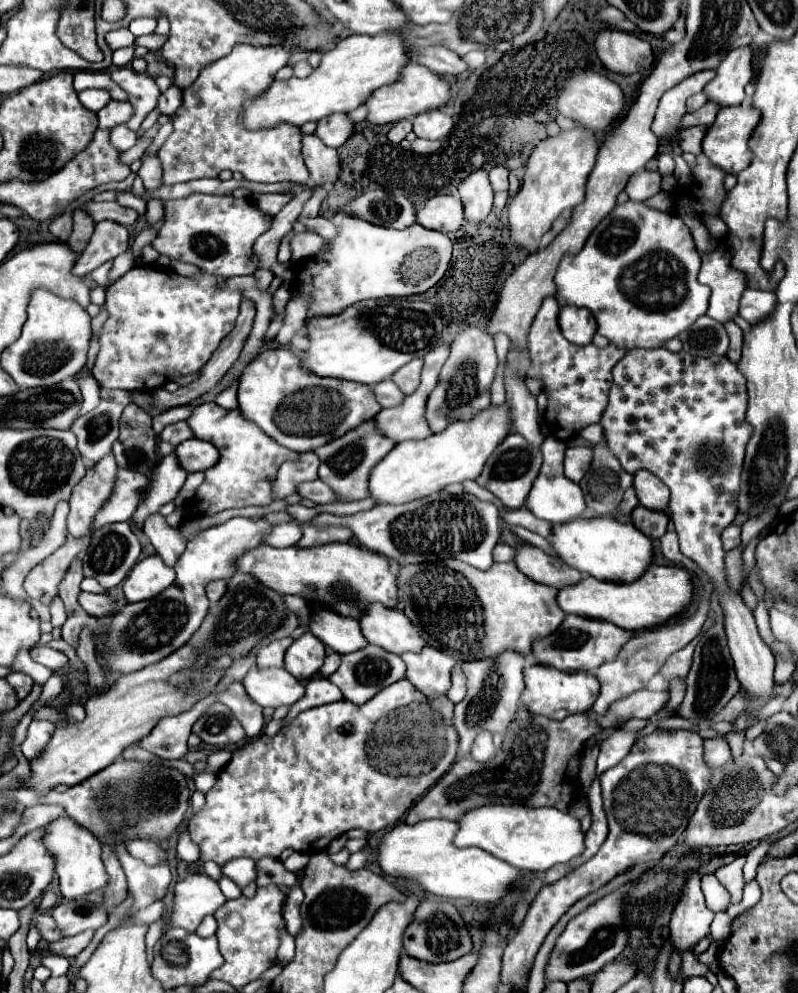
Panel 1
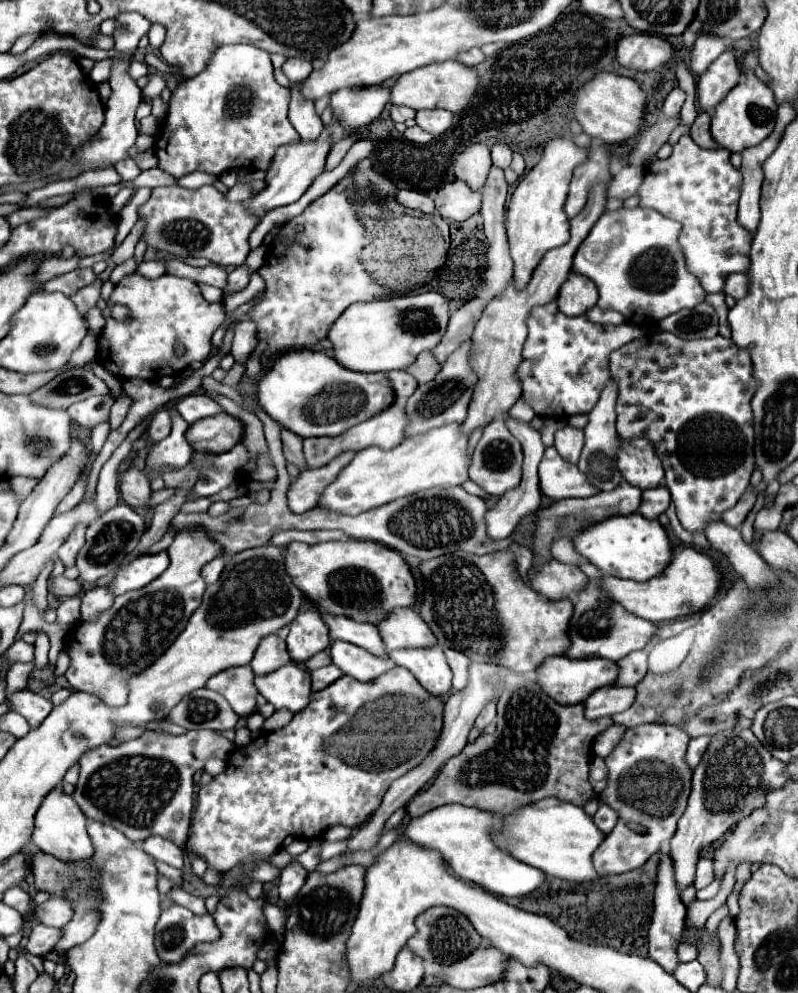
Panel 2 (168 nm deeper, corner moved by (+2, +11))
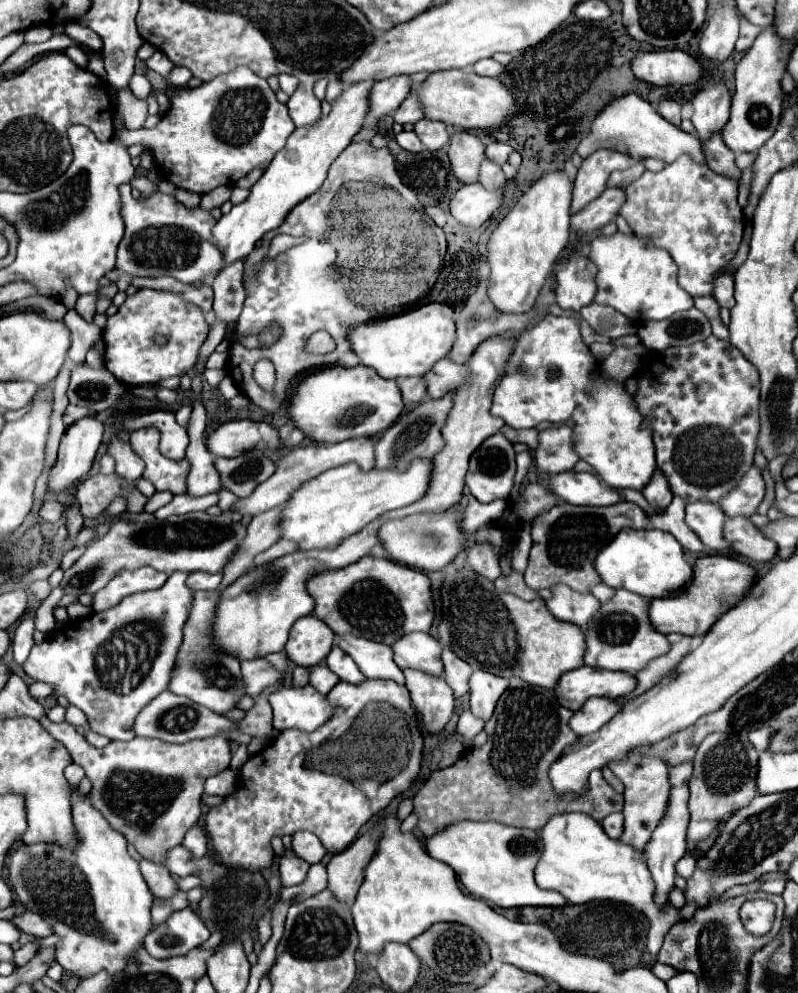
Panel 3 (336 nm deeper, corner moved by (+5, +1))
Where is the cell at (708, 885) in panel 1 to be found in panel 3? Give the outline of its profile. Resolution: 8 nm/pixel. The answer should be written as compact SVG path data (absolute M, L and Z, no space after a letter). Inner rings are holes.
M684 856L684 858L680 858L678 860L678 864L676 864L676 872L684 878L684 880L690 880L692 878L692 874L694 874L694 870L696 870L696 860L694 860L694 856Z

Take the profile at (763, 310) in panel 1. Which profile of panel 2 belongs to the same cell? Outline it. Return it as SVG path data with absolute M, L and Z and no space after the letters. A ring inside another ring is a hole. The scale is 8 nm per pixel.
M729 274L725 280L725 290L735 300L743 298L747 294L747 276L745 274Z

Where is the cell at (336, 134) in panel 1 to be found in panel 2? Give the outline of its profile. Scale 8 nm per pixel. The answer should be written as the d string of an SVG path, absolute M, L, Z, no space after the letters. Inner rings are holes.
M367 86L367 90L339 90L331 96L333 116L339 118L343 128L359 128L371 124L389 102L389 88Z

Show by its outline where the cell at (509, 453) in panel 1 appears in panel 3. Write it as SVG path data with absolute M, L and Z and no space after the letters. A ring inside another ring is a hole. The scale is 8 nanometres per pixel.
M502 432L486 438L472 454L466 486L478 502L508 498L516 474L514 454L512 442Z

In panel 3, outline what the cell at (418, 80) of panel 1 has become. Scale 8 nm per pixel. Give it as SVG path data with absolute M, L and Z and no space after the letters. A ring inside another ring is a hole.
M468 70L432 72L420 86L412 88L412 94L418 98L428 120L440 120L460 128L498 126L512 114L516 102L512 100L512 92L508 92L496 78L484 78Z

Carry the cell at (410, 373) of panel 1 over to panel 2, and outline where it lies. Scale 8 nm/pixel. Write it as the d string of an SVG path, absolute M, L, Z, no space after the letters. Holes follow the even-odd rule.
M431 352L419 354L419 358L415 360L415 364L411 364L411 366L407 368L407 372L413 374L413 376L419 380L419 384L431 382L431 380L437 376L439 370L441 370L441 364L435 362L435 358L433 358Z

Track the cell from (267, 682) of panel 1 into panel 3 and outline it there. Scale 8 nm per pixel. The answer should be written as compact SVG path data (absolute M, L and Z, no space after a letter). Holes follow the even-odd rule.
M284 682L268 696L268 702L274 710L276 730L298 728L304 732L312 732L322 726L332 714L326 698L320 696L320 692L316 692L312 686L298 688Z

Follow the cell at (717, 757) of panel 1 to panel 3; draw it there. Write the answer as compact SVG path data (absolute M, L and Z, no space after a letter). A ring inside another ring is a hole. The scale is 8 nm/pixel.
M682 762L682 764L670 768L672 790L670 790L668 812L662 818L660 826L654 830L652 840L646 846L646 864L648 864L648 870L652 872L652 878L654 878L654 884L656 884L654 904L660 906L660 908L670 906L670 892L674 888L674 878L676 878L676 868L674 866L686 854L684 852L684 836L686 836L686 826L688 826L688 808L686 808L686 802L688 802L688 780L692 778L692 770L694 770L692 762Z

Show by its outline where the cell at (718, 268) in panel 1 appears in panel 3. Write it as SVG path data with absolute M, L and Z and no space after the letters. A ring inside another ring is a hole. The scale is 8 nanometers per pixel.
M682 154L678 160L674 160L660 172L646 170L638 180L626 186L626 192L628 192L628 200L624 202L624 208L620 208L620 214L630 224L632 232L638 236L652 238L656 246L666 248L670 252L672 260L678 264L678 284L692 298L710 296L714 290L714 280L718 272L728 270L742 240L744 214L736 202L738 182L734 178L720 176L712 172L706 164L696 162L688 154Z

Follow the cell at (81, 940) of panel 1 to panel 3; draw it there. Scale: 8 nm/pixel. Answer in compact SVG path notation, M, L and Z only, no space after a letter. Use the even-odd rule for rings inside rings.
M32 940L32 942L24 944L20 950L16 950L16 952L14 952L14 962L16 962L18 966L28 964L28 962L30 962L30 960L36 956L38 946L40 946L40 940Z

